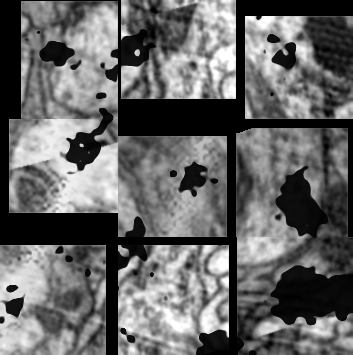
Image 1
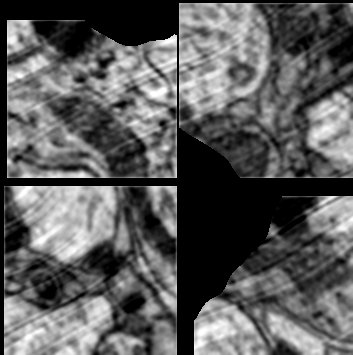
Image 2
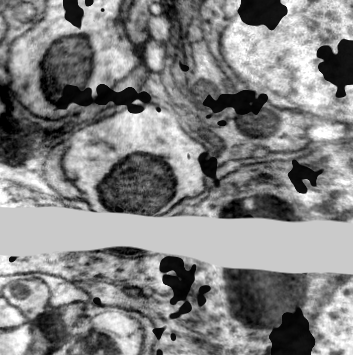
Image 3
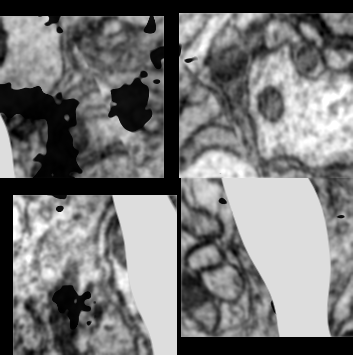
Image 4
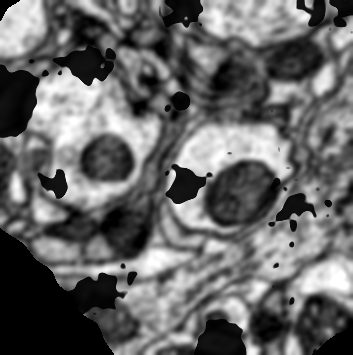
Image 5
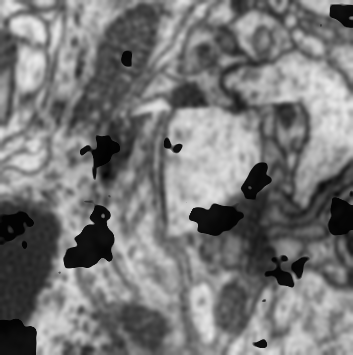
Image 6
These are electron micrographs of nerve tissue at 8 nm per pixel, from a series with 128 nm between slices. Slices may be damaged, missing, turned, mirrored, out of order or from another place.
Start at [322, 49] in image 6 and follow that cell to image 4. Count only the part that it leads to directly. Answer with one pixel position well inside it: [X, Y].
[337, 59]

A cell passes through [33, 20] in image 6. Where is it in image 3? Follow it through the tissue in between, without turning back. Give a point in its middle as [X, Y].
[0, 313]

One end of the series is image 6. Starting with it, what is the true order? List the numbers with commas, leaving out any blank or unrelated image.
6, 2, 1, 4, 5, 3

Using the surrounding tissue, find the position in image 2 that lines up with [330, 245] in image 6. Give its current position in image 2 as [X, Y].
[269, 124]

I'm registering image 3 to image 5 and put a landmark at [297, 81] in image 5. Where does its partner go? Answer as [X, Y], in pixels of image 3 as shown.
[245, 133]

